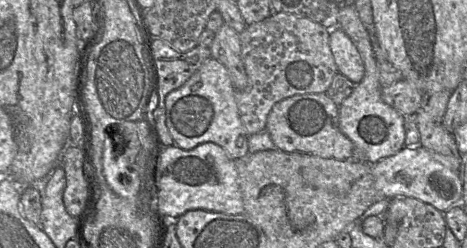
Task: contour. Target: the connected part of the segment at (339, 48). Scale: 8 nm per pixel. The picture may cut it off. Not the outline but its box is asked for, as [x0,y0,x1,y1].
[329,27,364,84]

